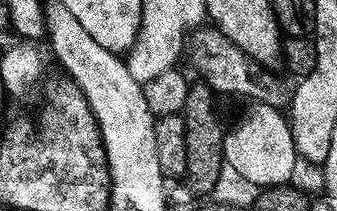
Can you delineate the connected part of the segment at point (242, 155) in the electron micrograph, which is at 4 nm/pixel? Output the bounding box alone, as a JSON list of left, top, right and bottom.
[224,102,297,189]

